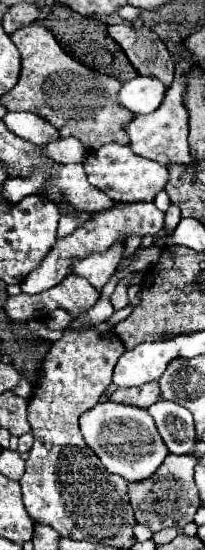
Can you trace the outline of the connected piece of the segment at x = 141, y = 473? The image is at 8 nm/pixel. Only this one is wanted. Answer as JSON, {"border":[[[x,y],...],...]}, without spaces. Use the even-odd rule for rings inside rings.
{"border":[[[99,402],[79,418],[81,434],[87,442],[87,446],[93,448],[93,452],[99,456],[101,464],[113,472],[123,476],[125,480],[139,482],[149,478],[159,464],[165,460],[167,446],[163,444],[153,418],[147,410],[129,406],[129,404],[117,404],[117,402]]]}

